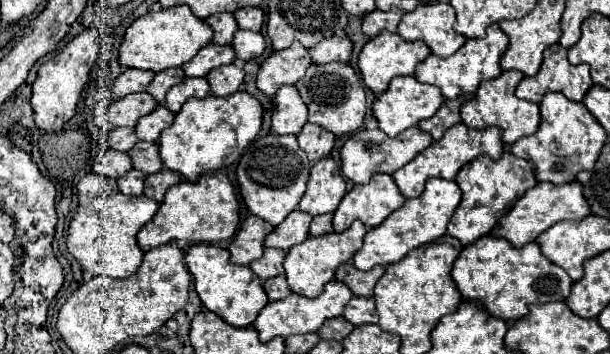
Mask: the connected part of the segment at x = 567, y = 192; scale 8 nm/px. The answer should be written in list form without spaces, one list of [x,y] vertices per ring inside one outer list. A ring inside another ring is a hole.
[[[579,181],[565,183],[565,185],[551,185],[551,183],[537,183],[535,189],[529,189],[511,209],[509,213],[495,225],[491,233],[497,237],[509,239],[515,247],[521,247],[525,243],[535,241],[545,229],[551,225],[563,221],[563,219],[585,219],[591,215],[591,205],[587,205],[587,199],[583,197],[583,185]]]

